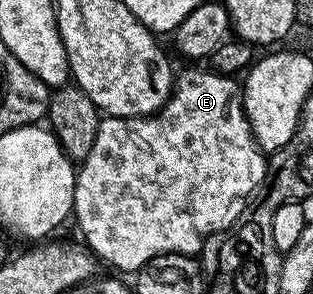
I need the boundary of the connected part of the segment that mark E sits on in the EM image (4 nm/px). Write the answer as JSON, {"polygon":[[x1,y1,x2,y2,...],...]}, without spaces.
{"polygon":[[210,69,207,70,187,70,183,75,181,73,174,79,174,86,171,92,171,98,168,99,167,103,161,109,156,111,155,114,150,114,147,117,142,118,111,118,104,117,100,121,99,127,97,128,97,140,93,144,93,148,89,152,87,159,81,163,78,167,76,176,75,176,75,205,73,207,73,222,76,222,79,225,79,230,83,233,82,241,86,243,89,247,92,254,95,255,96,259,108,262,111,266,116,266,119,270,131,270,130,272,137,272,142,268,145,263,149,260,153,260,153,256,158,254,190,254,192,256,198,255,200,250,203,247,203,242,207,238,212,237,220,232,222,228,227,228,234,221,235,217,239,214,240,210,243,209,244,203,251,197,252,194,258,189,259,185,262,184,262,181,265,180,266,170,267,170,267,161,268,155,260,151,259,146,255,142,255,137,251,134,251,125,247,119,247,114,243,111,243,91,241,89,240,83,236,81,234,77,228,76,226,74,217,74,212,72]]}

